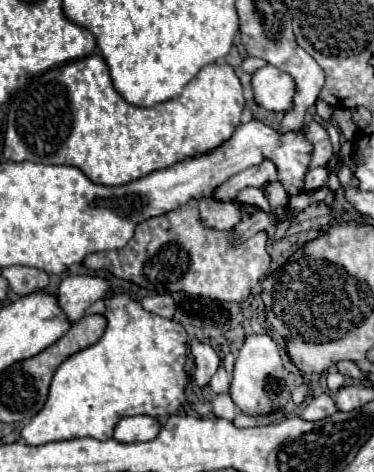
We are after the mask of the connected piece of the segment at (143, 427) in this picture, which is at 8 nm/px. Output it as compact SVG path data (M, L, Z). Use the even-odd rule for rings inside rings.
M128 416L114 428L114 440L118 442L146 442L160 434L160 422L152 416Z

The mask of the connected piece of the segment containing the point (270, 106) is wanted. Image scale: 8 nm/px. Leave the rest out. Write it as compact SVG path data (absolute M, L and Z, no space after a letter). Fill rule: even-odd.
M266 64L252 76L252 90L256 102L272 112L288 112L292 108L294 80L290 74Z

